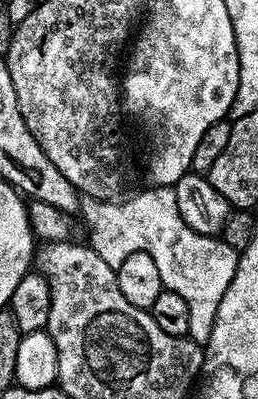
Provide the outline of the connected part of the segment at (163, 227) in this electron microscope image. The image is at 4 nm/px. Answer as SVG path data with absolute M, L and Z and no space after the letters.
M148 186L145 192L129 200L120 199L95 200L93 196L81 199L79 215L84 216L92 231L90 247L111 268L122 266L135 252L150 254L158 265L158 274L162 274L165 289L177 292L190 306L188 336L196 344L207 344L218 314L218 302L222 302L222 294L226 294L226 286L234 278L240 253L226 246L223 238L198 234L186 226L182 214L178 214L175 187Z

